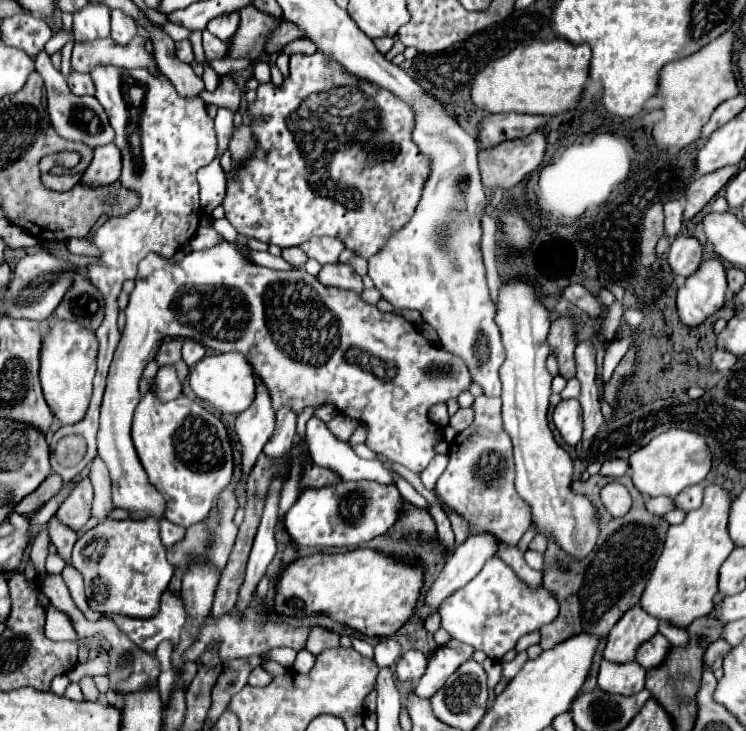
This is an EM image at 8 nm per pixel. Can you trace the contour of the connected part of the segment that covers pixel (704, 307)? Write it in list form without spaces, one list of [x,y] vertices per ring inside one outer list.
[[[720,259],[702,261],[698,271],[684,279],[678,289],[678,313],[682,323],[694,327],[724,305],[728,291],[726,269]]]

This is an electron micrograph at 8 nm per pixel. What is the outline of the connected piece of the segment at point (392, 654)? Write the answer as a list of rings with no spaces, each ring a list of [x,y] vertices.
[[[380,639],[374,651],[374,659],[378,663],[378,667],[390,667],[394,665],[402,655],[402,645],[394,639]]]

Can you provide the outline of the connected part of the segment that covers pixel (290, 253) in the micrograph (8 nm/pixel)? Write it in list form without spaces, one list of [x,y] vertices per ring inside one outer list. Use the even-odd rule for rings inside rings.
[[[288,247],[288,249],[284,249],[282,257],[296,268],[303,267],[302,265],[308,261],[308,256],[300,247]]]

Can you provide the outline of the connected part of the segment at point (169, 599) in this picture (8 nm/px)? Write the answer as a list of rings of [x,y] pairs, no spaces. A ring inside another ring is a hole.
[[[170,589],[164,591],[160,609],[150,619],[130,619],[130,617],[116,617],[116,623],[120,629],[126,631],[126,635],[144,651],[154,653],[156,647],[162,641],[170,641],[172,647],[178,647],[180,633],[184,631],[188,621],[188,611],[184,605],[184,599],[180,593],[174,593]]]

